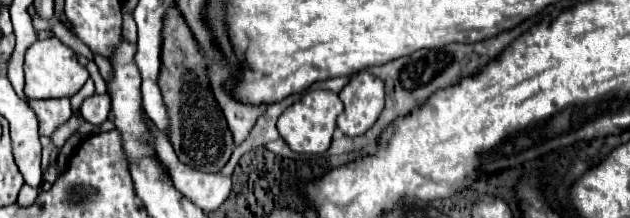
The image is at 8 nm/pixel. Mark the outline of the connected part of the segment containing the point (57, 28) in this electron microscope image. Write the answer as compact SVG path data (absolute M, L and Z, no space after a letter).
M51 20L51 31L60 41L69 46L77 55L85 56L93 61L94 55L81 40L79 40L72 32L70 32L58 20Z

